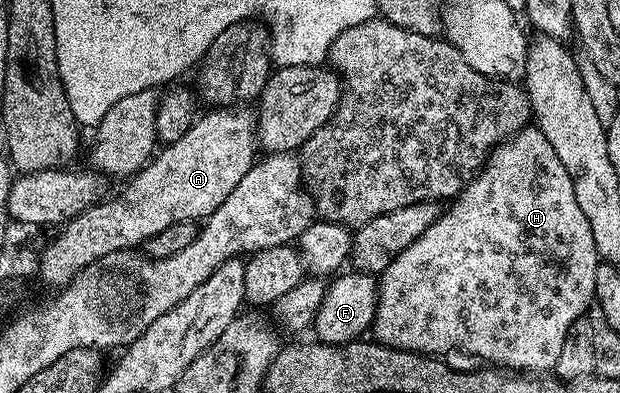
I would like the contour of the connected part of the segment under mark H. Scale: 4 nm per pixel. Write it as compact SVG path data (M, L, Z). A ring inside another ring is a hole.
M525 127L519 133L512 134L507 141L496 146L491 153L488 154L487 162L483 169L468 182L468 186L458 194L451 202L449 209L445 208L441 212L440 217L428 230L422 232L418 239L414 239L412 243L396 258L389 263L389 266L379 274L378 292L376 294L376 317L372 320L371 336L375 338L381 345L388 345L391 349L407 349L409 353L422 353L425 355L440 355L443 349L461 349L464 353L473 353L476 357L481 357L481 362L487 363L492 367L499 367L505 371L519 371L522 373L531 373L533 375L544 375L552 371L555 364L558 363L558 357L562 352L563 344L566 343L569 334L573 332L572 324L576 320L583 318L587 314L589 305L593 304L595 298L595 271L598 264L598 254L596 244L594 243L594 235L590 231L590 223L586 223L586 215L582 215L582 207L578 207L578 199L574 195L574 183L572 177L566 171L566 167L562 163L562 159L558 159L558 155L554 151L554 147L550 147L550 143L546 139L546 135L538 127Z

